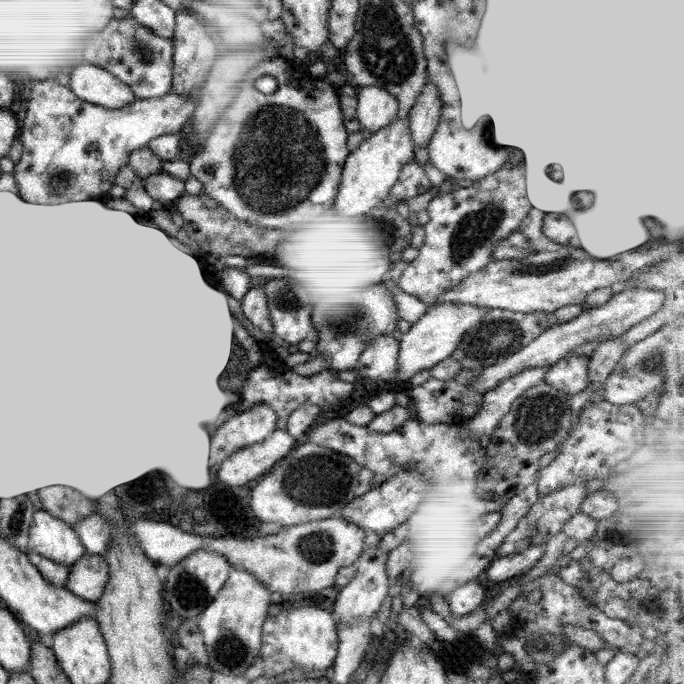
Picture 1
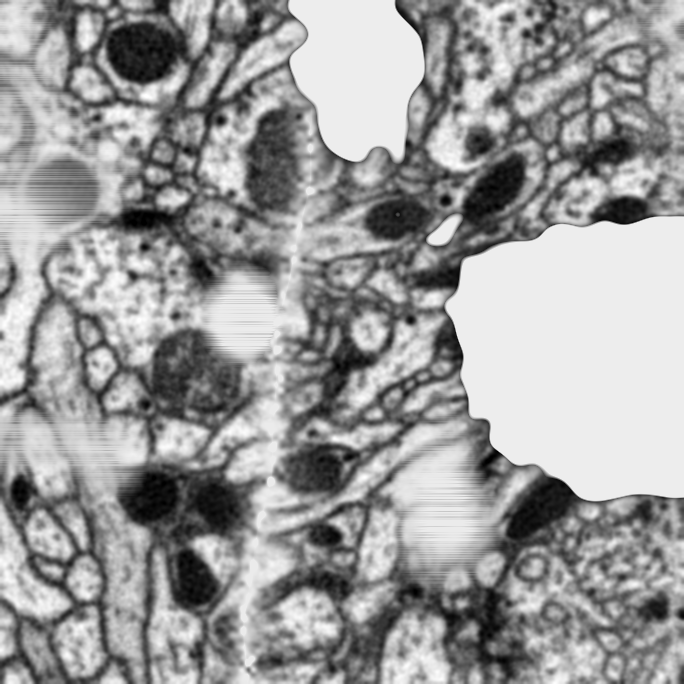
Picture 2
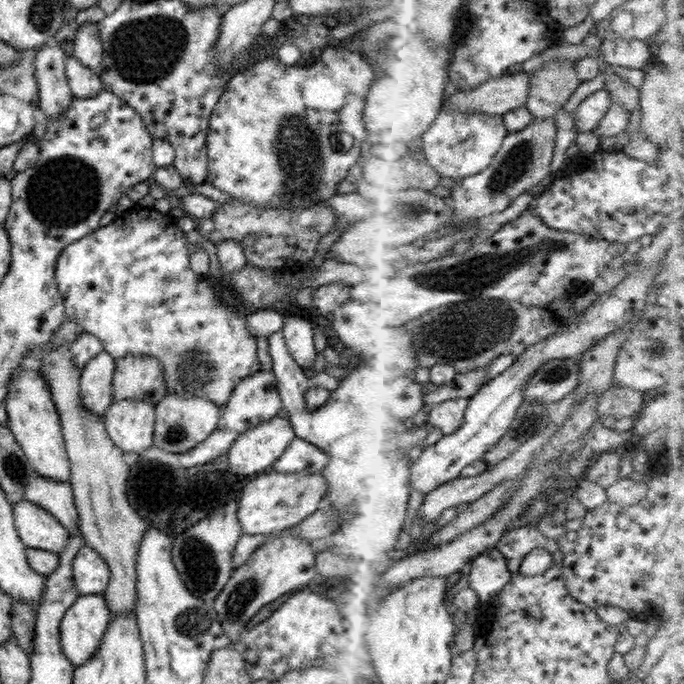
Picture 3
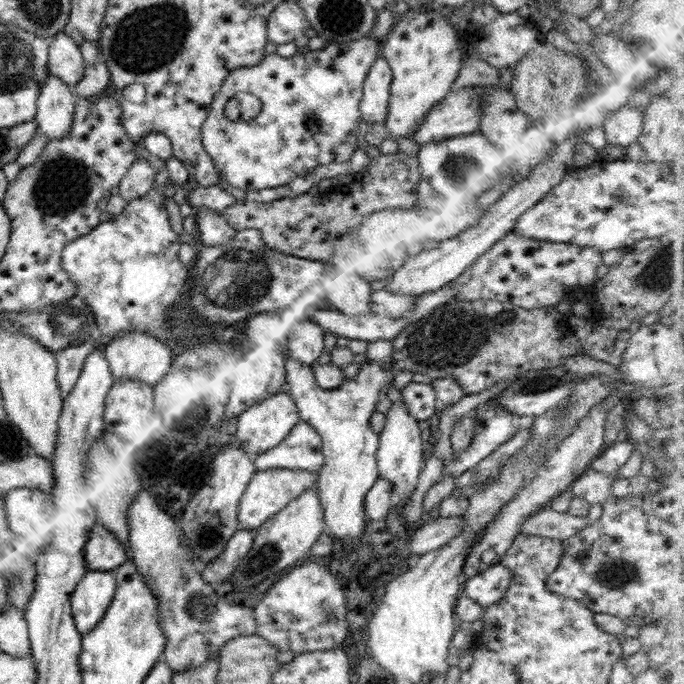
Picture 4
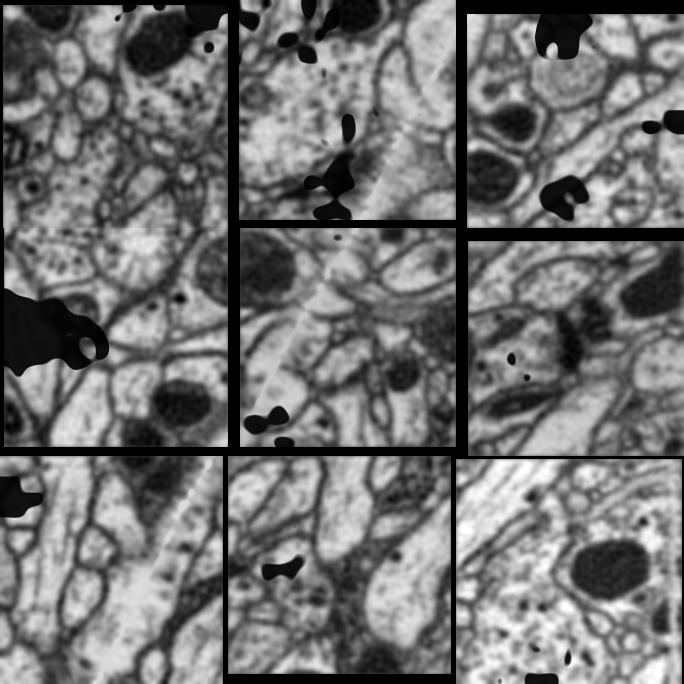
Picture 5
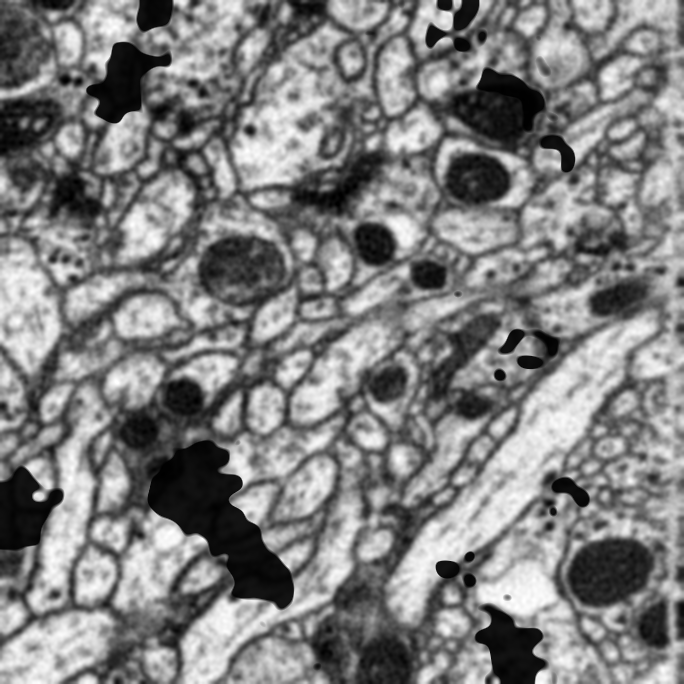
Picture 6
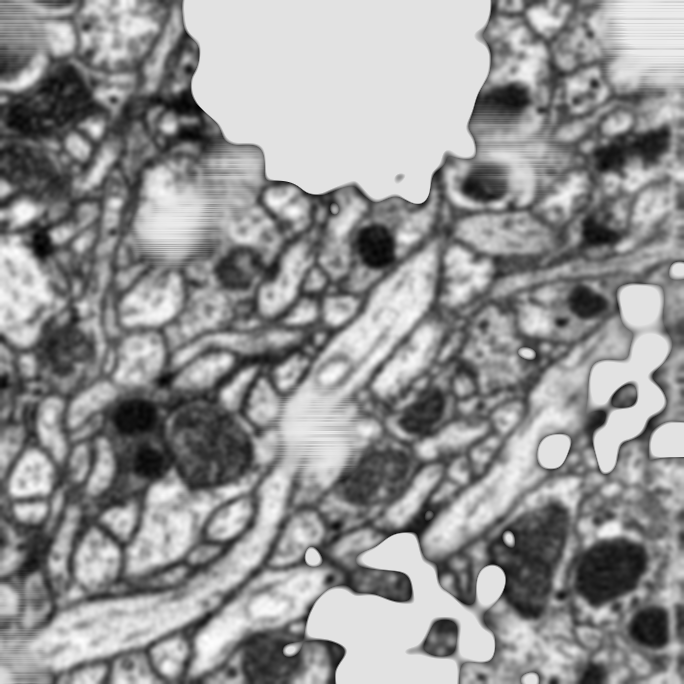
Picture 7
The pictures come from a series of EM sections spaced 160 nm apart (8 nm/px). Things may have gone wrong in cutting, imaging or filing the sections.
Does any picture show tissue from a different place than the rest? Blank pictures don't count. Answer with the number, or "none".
none

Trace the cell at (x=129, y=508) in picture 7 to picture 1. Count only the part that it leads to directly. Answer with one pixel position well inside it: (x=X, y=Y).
(x=89, y=575)

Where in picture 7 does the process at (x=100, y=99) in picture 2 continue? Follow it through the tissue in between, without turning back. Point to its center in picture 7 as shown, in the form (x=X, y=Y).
(x=60, y=35)

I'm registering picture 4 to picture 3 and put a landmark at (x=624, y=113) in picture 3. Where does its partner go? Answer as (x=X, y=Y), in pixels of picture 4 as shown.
(x=628, y=119)

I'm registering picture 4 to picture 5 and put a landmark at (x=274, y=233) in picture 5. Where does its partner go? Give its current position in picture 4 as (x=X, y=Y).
(x=261, y=240)

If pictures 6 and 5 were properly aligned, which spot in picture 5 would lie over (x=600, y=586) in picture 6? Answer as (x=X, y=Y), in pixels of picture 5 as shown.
(x=601, y=582)

